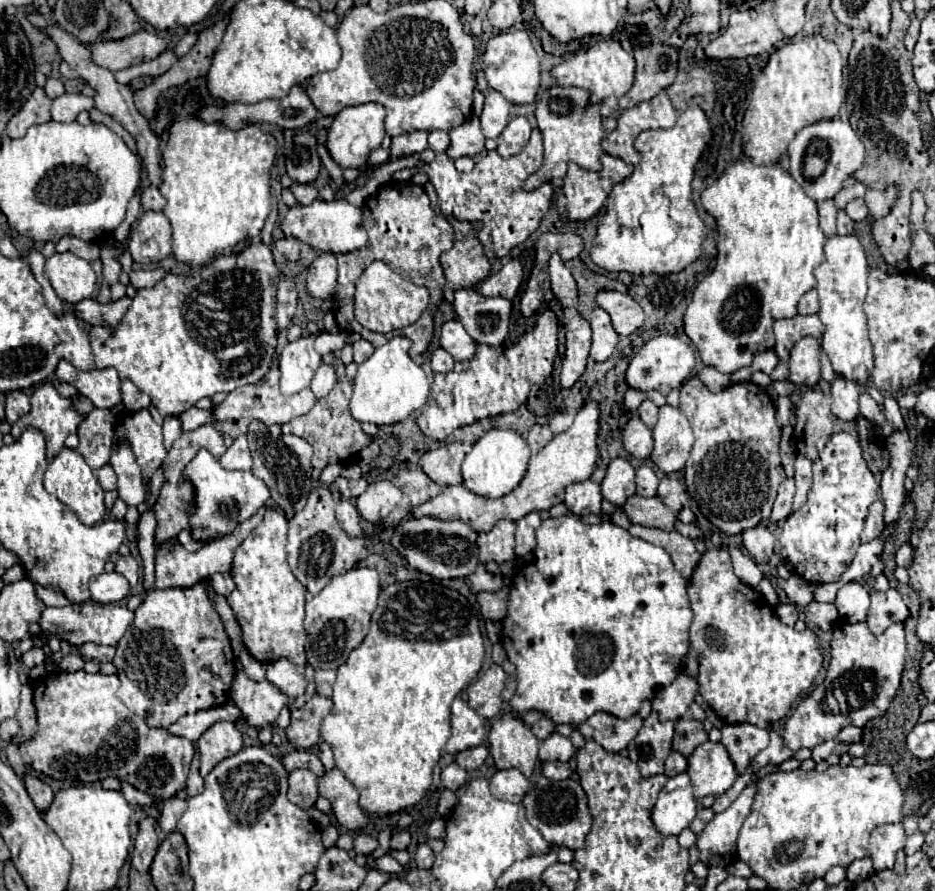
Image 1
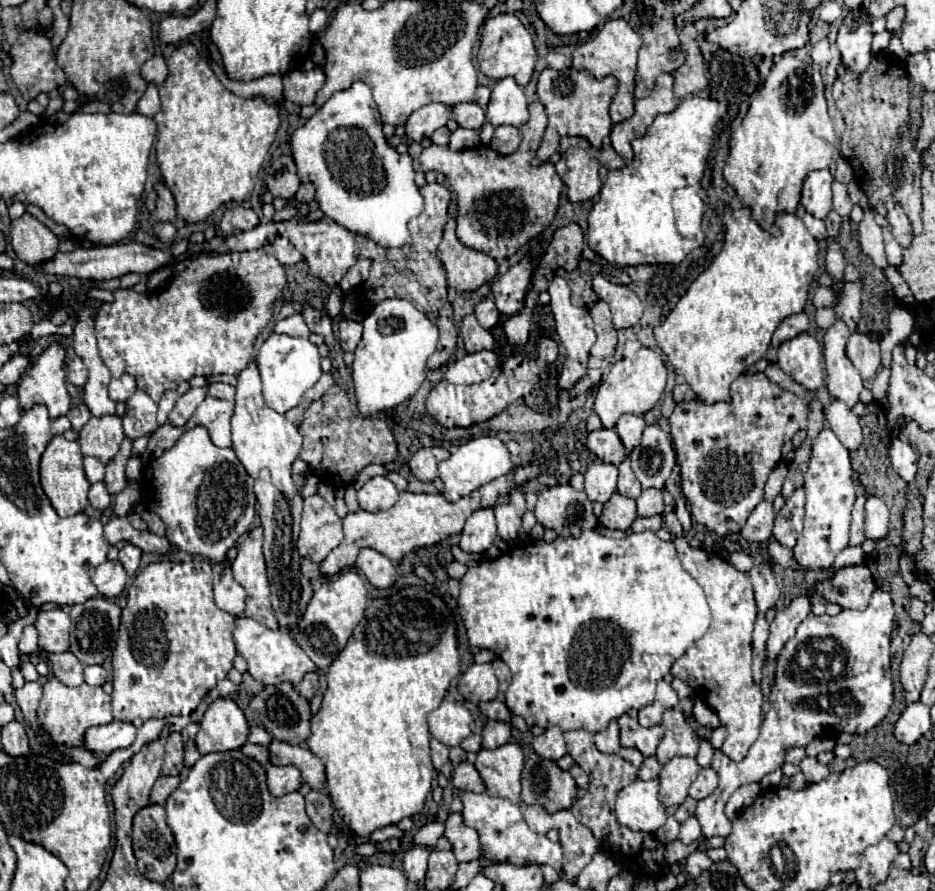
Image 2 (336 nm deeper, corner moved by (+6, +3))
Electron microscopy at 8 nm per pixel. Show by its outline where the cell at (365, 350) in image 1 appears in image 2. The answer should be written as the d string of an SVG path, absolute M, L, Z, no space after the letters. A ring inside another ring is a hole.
M343 320L339 324L339 342L343 352L353 352L357 348L357 344L361 342L361 332L363 326L355 320Z

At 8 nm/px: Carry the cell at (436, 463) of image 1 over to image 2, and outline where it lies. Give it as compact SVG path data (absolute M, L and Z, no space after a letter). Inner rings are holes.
M439 446L439 448L421 448L411 460L411 472L421 480L421 482L433 482L439 476L439 462L449 458L449 450Z

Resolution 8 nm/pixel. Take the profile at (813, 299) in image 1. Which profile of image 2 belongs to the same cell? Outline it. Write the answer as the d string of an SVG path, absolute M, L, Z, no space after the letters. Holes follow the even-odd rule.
M805 312L793 314L793 316L785 318L785 320L777 326L777 330L775 330L775 334L773 334L773 346L779 348L779 344L783 344L785 340L791 340L791 338L807 332L807 328L809 328L809 318L807 318Z

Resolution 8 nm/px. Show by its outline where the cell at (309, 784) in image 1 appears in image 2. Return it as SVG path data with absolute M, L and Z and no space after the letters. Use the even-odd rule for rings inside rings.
M267 766L267 784L273 796L283 796L299 790L301 774L295 766Z

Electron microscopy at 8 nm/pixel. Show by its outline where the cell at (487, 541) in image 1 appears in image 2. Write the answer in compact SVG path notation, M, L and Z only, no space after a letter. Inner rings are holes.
M483 508L467 518L459 548L463 552L485 552L493 546L495 538L497 538L495 514L491 508Z

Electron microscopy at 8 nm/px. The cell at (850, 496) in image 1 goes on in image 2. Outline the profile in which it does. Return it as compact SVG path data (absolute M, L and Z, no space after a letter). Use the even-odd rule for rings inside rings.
M823 428L813 442L809 470L805 474L805 518L799 542L793 548L793 558L803 572L831 568L835 556L849 544L851 508L855 504L855 480L849 460L849 450L839 442L833 430Z

